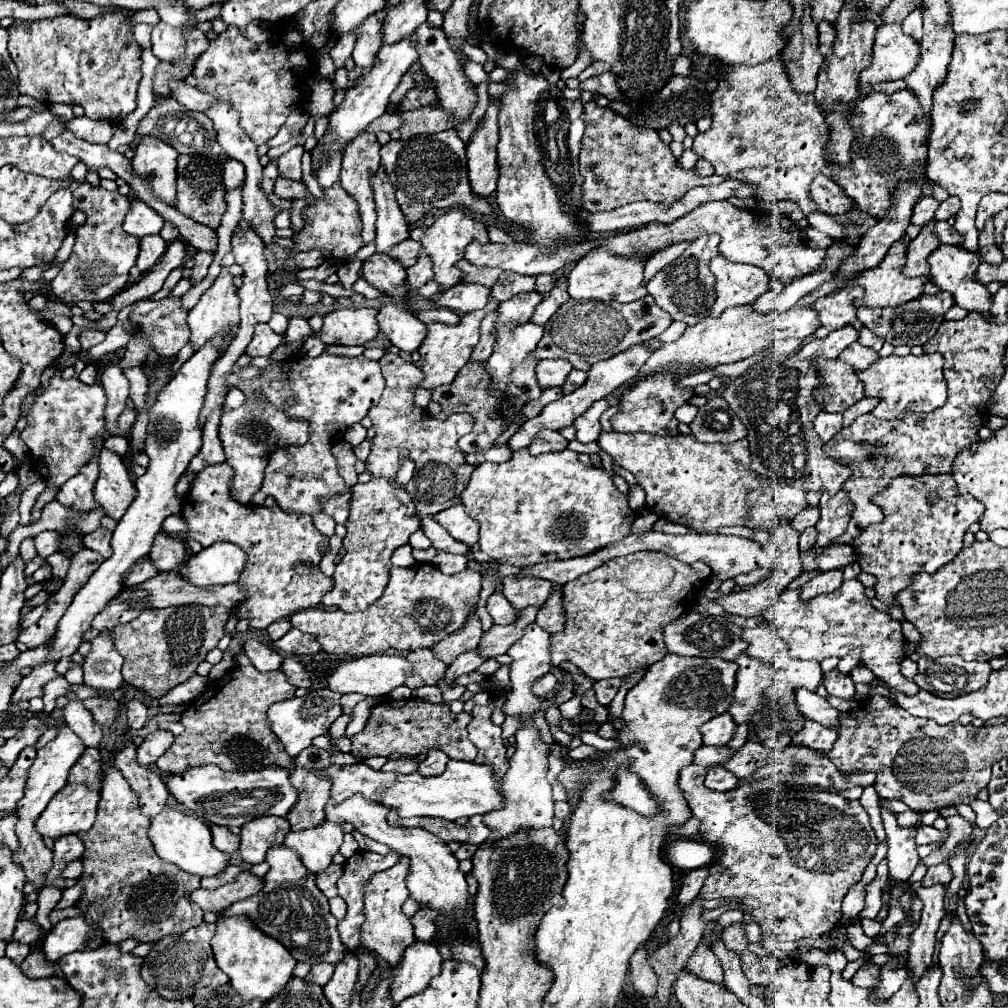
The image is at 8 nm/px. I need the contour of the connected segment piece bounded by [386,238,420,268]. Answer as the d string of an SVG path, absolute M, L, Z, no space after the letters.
M408 238L406 242L396 244L396 246L394 246L392 250L388 250L386 254L388 254L390 258L398 260L398 262L400 262L404 268L408 268L408 266L416 264L418 250L420 250L420 242L416 242L416 240L412 240L412 238Z

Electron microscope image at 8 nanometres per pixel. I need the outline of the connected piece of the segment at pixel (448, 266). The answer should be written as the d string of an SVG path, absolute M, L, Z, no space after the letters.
M456 208L456 210L446 210L444 214L440 214L440 216L434 220L432 226L428 226L428 228L424 230L424 236L420 238L420 242L422 242L424 250L426 250L426 254L432 258L434 282L440 284L440 292L438 292L436 296L430 296L432 302L436 302L436 298L438 298L444 290L448 290L448 288L452 288L452 286L456 286L456 284L460 284L460 282L464 280L464 274L462 274L462 270L456 268L456 262L464 258L466 246L468 246L470 242L474 242L474 240L476 240L478 244L488 242L488 230L486 230L486 226L484 226L482 222L478 222L478 220L474 220L474 218L470 218L470 216L466 216L464 210L460 210L460 208Z

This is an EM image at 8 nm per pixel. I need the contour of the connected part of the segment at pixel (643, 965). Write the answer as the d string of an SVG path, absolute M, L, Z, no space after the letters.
M644 944L630 958L630 974L632 974L632 984L634 984L636 992L652 998L656 994L656 980L658 978L656 978L652 966L648 964L646 956L648 956L648 952L646 952L646 944Z

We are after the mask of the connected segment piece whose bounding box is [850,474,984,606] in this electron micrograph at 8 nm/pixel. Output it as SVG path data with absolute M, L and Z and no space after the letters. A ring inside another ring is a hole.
M900 474L890 482L888 490L876 494L872 502L882 508L884 522L866 526L866 530L862 530L862 534L856 536L850 546L860 556L858 564L862 566L862 572L876 576L876 598L884 606L898 604L896 594L912 584L914 574L934 574L940 566L956 558L964 544L964 534L984 514L984 504L978 498L958 494L952 474ZM930 492L954 492L954 500L946 494L936 494L930 498Z

